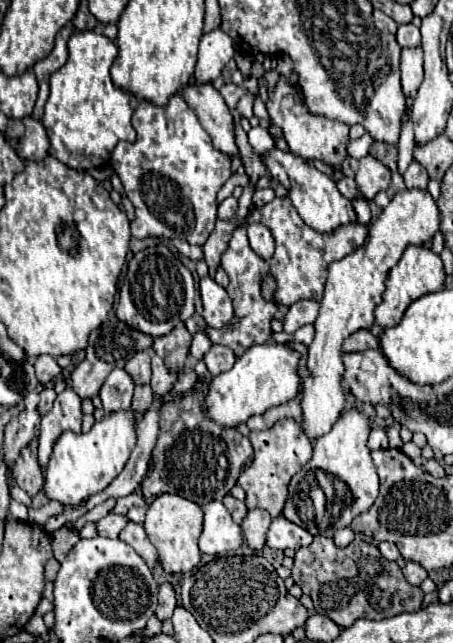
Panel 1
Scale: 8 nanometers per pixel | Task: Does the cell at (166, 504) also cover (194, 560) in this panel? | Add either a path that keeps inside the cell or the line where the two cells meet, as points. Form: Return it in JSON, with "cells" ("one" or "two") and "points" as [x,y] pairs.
{"cells":"one","points":[[173,515],[193,557]]}

